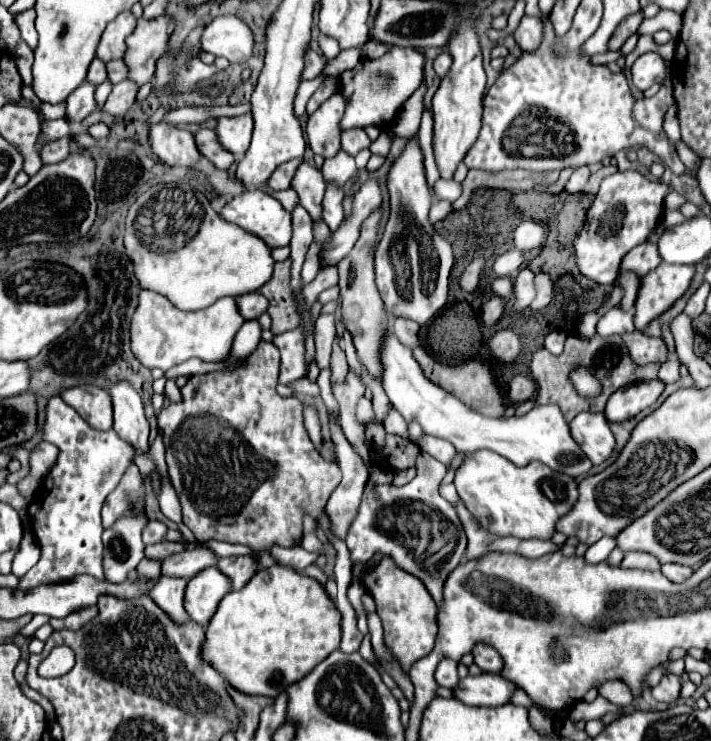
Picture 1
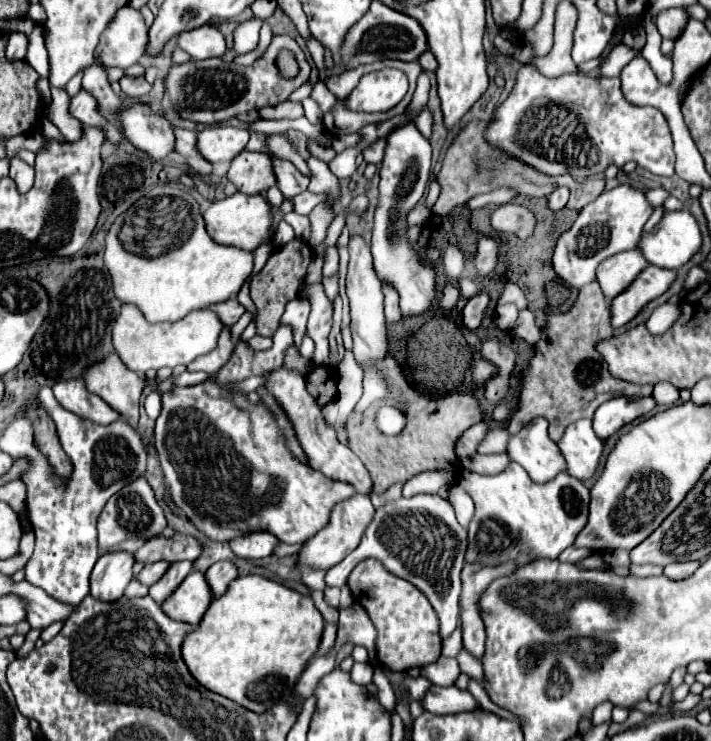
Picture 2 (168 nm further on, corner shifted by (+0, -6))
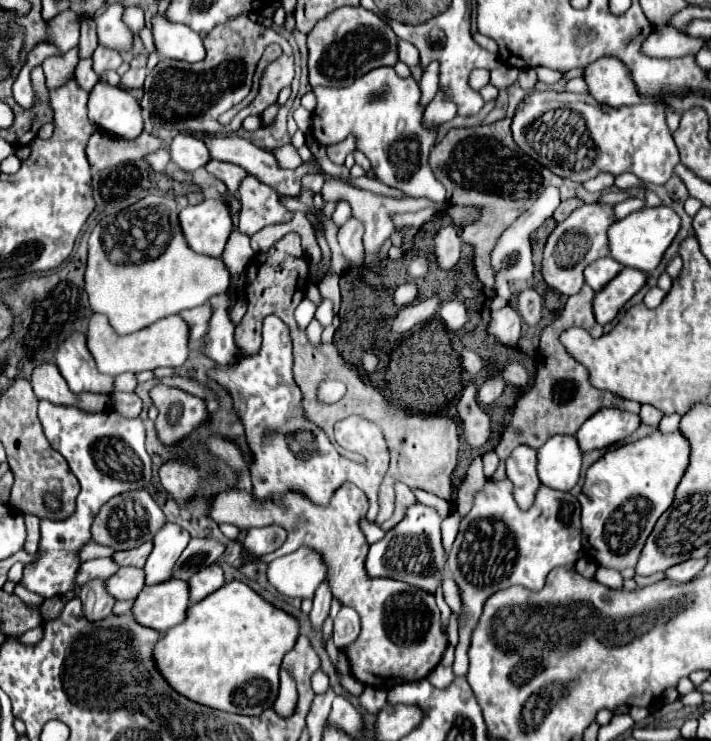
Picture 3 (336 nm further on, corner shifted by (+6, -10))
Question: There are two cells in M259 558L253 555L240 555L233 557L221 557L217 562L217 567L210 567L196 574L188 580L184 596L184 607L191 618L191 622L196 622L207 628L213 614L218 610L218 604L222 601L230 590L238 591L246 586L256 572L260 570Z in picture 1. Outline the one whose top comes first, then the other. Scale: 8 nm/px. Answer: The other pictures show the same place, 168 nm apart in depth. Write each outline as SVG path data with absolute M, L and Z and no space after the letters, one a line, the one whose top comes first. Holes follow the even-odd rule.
M240 555L233 557L221 557L217 562L217 568L224 576L229 577L232 590L238 591L246 586L256 572L260 570L259 558L253 555Z
M210 567L188 580L184 596L184 607L191 618L207 628L218 604L232 590L229 577L224 576L217 567Z

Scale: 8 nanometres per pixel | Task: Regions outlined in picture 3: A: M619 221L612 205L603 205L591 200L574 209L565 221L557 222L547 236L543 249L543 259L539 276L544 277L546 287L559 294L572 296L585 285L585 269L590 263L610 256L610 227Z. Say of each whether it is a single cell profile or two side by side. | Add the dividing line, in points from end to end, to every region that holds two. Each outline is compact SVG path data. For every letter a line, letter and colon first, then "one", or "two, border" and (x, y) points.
A: one

